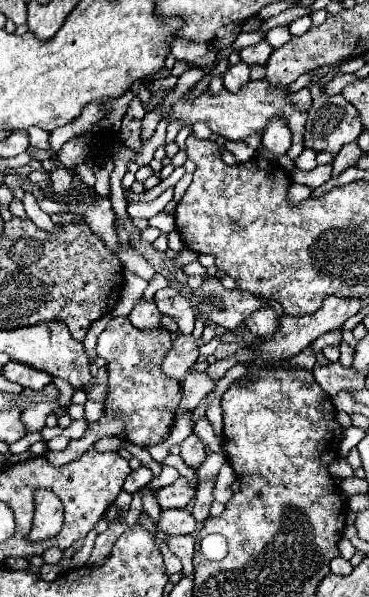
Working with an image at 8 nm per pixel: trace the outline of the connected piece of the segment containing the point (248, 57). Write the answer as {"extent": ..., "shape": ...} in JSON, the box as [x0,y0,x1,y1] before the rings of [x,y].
{"extent":[241,41,273,63],"shape":[[[259,41],[257,45],[241,49],[241,61],[243,63],[267,63],[269,55],[273,53],[273,47],[267,41]]]}

